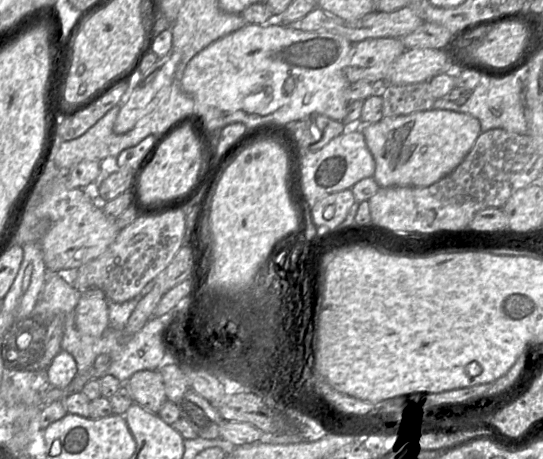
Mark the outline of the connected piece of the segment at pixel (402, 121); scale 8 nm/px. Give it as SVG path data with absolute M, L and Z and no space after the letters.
M440 109L418 111L397 117L383 117L379 122L370 125L364 125L360 129L364 135L366 145L375 161L375 172L373 179L379 185L379 187L427 187L436 183L443 177L450 174L464 160L481 133L480 122L472 115Z

